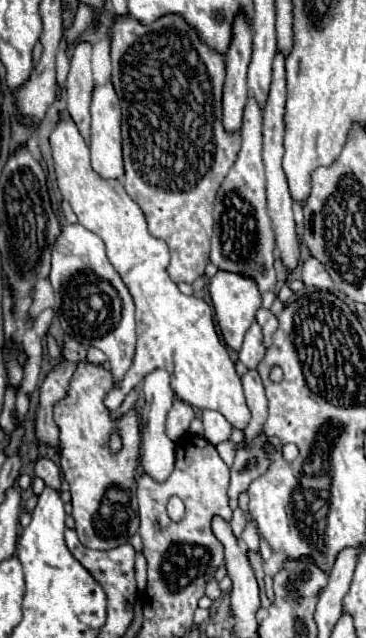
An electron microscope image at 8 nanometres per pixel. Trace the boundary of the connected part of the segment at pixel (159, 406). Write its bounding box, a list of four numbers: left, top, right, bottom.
[140,368,176,482]

